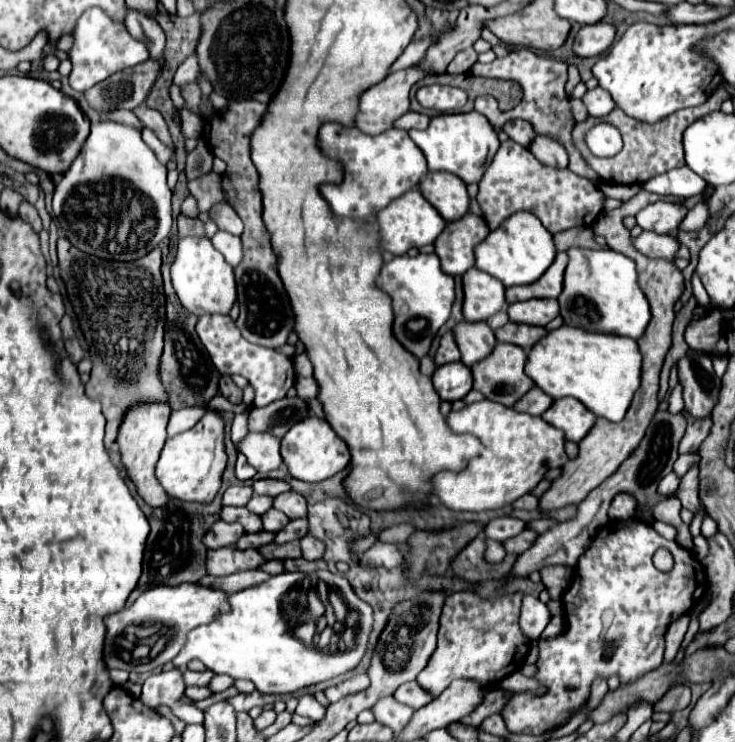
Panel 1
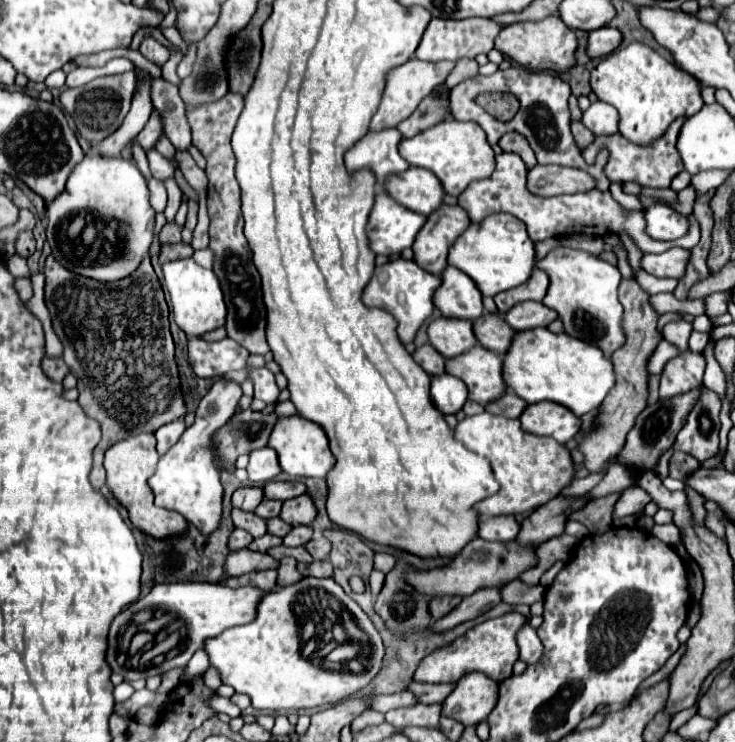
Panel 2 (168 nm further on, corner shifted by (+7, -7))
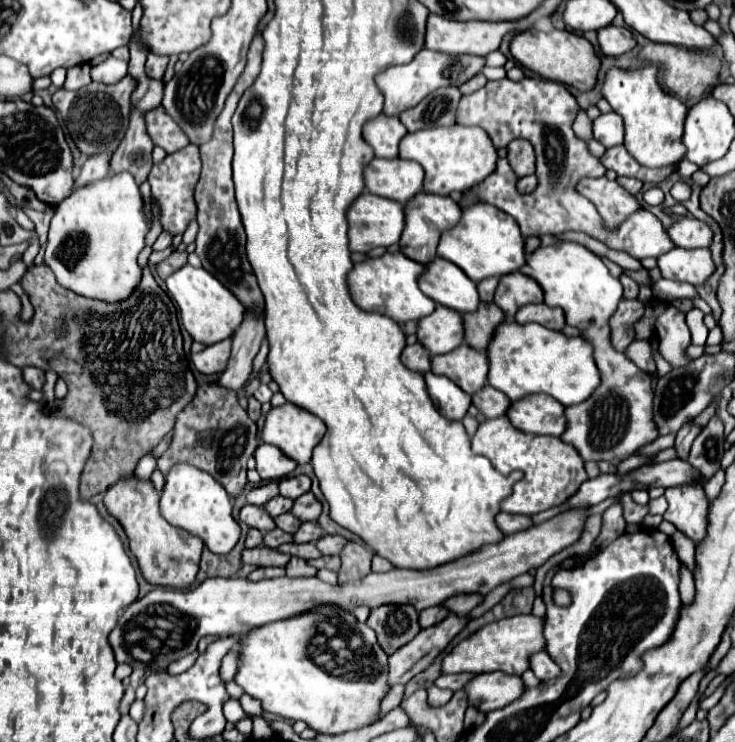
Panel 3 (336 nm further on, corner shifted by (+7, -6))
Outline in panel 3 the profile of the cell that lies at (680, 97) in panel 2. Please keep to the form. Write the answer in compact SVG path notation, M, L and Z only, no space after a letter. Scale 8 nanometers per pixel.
M645 65L639 69L621 69L611 67L605 73L601 93L609 101L611 109L619 113L625 121L625 147L639 163L645 167L665 167L675 165L685 157L685 147L681 143L683 123L689 113L687 105L667 93L659 85L659 67Z

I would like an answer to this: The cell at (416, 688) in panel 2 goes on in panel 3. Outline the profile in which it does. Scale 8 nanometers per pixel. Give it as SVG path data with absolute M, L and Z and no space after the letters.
M459 673L459 675L441 675L439 679L435 679L435 687L439 689L451 689L451 691L459 691L463 689L463 685L471 679L471 673Z

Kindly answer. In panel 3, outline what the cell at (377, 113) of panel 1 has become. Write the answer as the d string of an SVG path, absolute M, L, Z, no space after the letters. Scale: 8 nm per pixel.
M419 51L419 55L415 55L415 59L407 65L393 65L389 69L385 69L383 73L377 75L375 83L381 89L383 97L385 97L385 107L383 107L383 115L387 117L397 117L401 115L405 109L415 107L427 93L439 89L439 87L447 87L447 85L455 85L459 87L461 83L465 83L467 79L471 79L473 75L477 75L485 65L483 57L473 57L473 55L443 55L437 51Z

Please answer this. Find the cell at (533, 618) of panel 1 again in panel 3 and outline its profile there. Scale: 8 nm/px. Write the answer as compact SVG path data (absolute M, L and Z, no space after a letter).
M539 651L539 653L531 655L529 667L531 667L531 671L537 675L537 679L541 679L541 681L559 675L559 667L551 661L551 657L549 657L545 651Z

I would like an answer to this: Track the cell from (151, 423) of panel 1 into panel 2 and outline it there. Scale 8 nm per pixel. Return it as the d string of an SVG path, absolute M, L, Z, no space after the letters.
M137 434L137 436L131 436L129 440L121 440L113 444L105 452L105 470L107 470L107 486L111 494L117 498L117 502L123 508L127 508L131 524L155 540L167 540L167 538L183 536L189 524L179 512L155 506L149 478L157 468L157 460L159 460L159 454L155 450L155 434Z

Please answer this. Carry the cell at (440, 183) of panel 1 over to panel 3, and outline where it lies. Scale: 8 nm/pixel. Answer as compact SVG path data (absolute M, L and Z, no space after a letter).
M373 159L365 169L365 185L371 193L393 199L397 203L411 201L423 191L425 171L415 161Z

